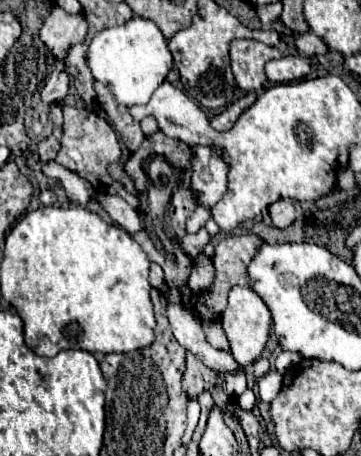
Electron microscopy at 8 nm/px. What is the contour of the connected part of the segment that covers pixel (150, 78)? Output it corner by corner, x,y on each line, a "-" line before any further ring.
134,16
130,22
106,28
94,36
88,48
88,64
92,76
100,80
120,104
130,108
134,104
148,104
152,92
172,70
172,54
160,28
152,20

